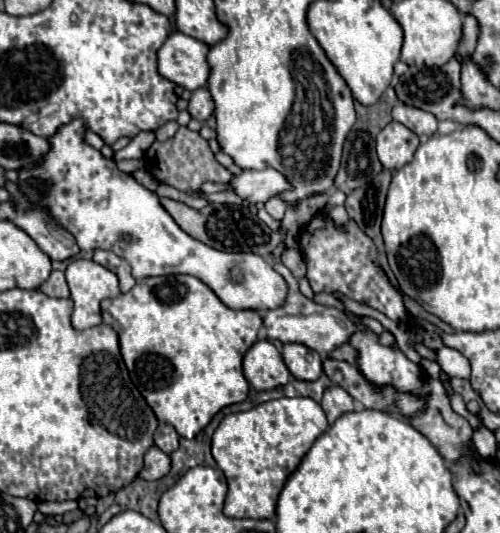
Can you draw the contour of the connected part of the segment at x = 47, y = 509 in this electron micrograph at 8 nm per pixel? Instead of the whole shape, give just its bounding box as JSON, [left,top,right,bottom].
[37,500,78,517]

